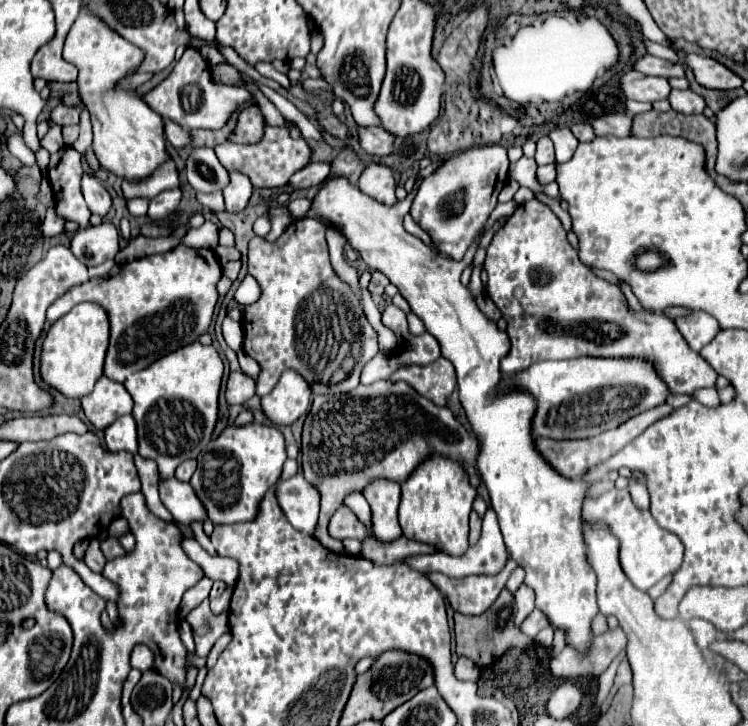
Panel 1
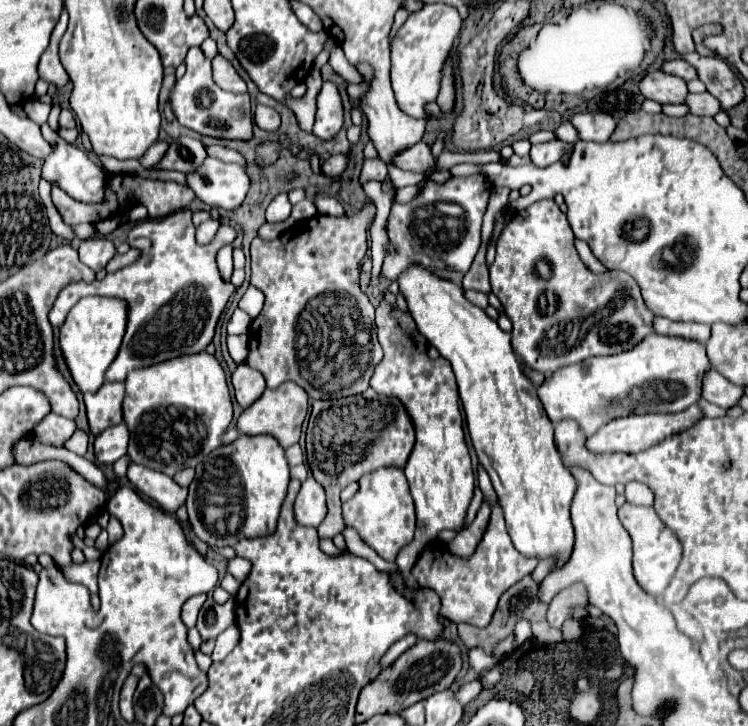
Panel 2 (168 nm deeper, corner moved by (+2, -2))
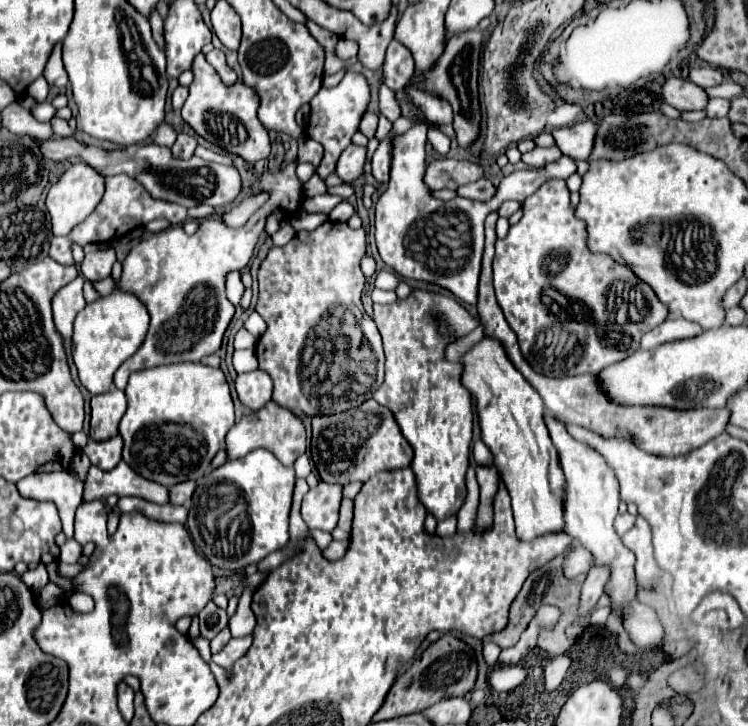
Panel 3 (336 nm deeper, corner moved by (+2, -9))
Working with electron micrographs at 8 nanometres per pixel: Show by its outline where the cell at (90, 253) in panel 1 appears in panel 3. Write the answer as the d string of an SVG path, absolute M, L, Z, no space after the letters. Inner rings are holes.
M111 247L101 249L101 251L93 251L93 253L85 255L85 261L81 265L81 273L89 281L99 281L99 279L109 277L113 263L115 263L115 251Z

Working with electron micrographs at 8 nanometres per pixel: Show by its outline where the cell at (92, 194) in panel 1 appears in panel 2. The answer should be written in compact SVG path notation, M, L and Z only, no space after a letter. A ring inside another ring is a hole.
M43 124L43 136L45 136L45 140L55 142L55 152L49 154L43 164L43 178L49 182L57 182L71 198L75 198L79 202L89 202L89 204L105 202L105 176L101 172L101 168L87 156L87 152L83 152L77 146L67 144L47 124Z

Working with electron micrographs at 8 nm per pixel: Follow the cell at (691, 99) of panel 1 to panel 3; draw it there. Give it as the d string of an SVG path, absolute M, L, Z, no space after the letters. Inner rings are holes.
M709 99L709 105L705 111L707 111L707 117L727 117L729 107L731 107L731 101L727 99Z

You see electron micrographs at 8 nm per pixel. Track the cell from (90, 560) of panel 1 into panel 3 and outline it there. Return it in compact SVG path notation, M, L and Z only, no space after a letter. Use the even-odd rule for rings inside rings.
M67 539L67 541L61 545L59 559L61 559L63 563L77 563L79 557L81 557L81 545L79 545L75 539Z

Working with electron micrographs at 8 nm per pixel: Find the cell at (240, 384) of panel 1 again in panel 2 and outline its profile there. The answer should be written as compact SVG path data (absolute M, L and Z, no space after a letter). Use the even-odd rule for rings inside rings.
M237 366L237 370L231 374L231 382L241 408L251 406L265 392L265 380L261 372L249 366Z

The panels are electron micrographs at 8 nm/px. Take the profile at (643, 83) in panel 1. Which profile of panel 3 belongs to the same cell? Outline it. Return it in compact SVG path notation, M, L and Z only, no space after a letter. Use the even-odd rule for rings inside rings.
M669 79L663 85L663 99L665 103L677 107L679 111L695 111L705 109L709 95L703 87L697 87L687 79Z

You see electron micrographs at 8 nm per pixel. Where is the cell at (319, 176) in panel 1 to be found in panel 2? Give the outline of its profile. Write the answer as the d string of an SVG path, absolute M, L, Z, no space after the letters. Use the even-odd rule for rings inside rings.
M335 154L335 156L331 156L329 160L325 160L323 164L321 164L321 172L323 172L323 176L339 176L343 170L345 170L345 166L347 166L347 156L343 156L343 154Z

